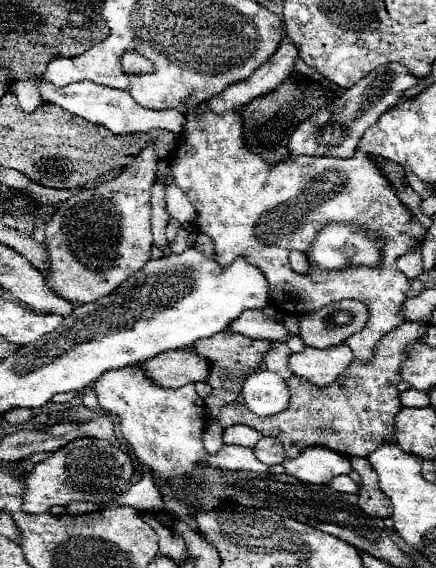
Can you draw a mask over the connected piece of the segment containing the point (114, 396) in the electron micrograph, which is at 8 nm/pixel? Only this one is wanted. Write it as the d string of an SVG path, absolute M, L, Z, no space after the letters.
M131 366L115 372L105 372L95 382L95 392L101 408L107 412L115 412L119 416L123 438L127 440L139 462L149 468L155 484L187 476L199 464L211 464L211 468L223 468L223 470L256 472L269 470L267 465L261 464L255 458L251 448L223 446L217 454L209 454L203 448L205 407L203 400L195 394L193 384L187 384L177 390L161 388L153 384L145 376L145 372L141 372L141 366Z

